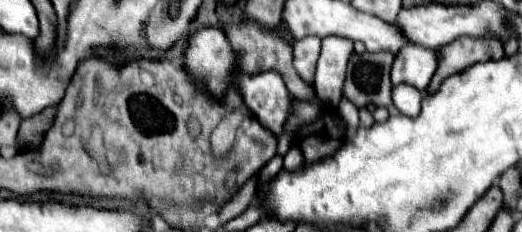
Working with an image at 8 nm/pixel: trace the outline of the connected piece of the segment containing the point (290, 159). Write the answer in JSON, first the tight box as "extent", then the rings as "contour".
{"extent":[283,146,304,171],"contour":[[[292,146],[286,153],[286,156],[284,156],[283,168],[288,171],[298,170],[301,168],[303,161],[304,158],[300,149],[296,146]]]}

